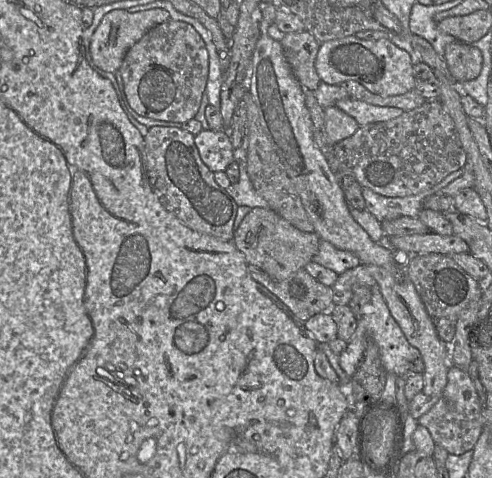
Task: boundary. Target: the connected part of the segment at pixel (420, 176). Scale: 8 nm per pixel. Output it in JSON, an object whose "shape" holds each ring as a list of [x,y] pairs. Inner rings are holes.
{"shape":[[[426,101],[398,118],[361,126],[353,135],[336,143],[334,152],[344,173],[352,174],[362,187],[386,197],[418,194],[438,184],[449,174],[463,169],[467,162],[455,124],[441,101]]]}

